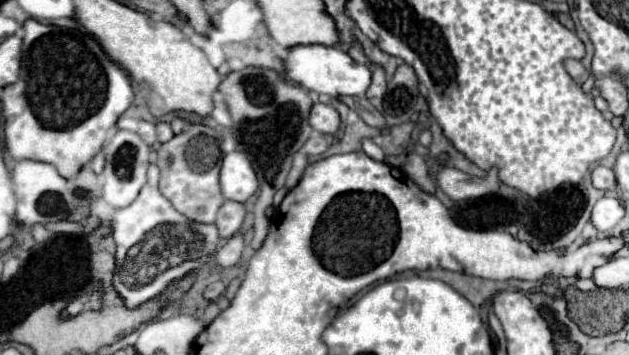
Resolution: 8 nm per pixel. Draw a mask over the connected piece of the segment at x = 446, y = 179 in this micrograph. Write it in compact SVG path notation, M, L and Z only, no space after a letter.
M444 168L438 174L438 186L452 200L476 200L486 194L496 194L500 190L500 182L496 170L490 170L486 176L468 176L456 168Z

